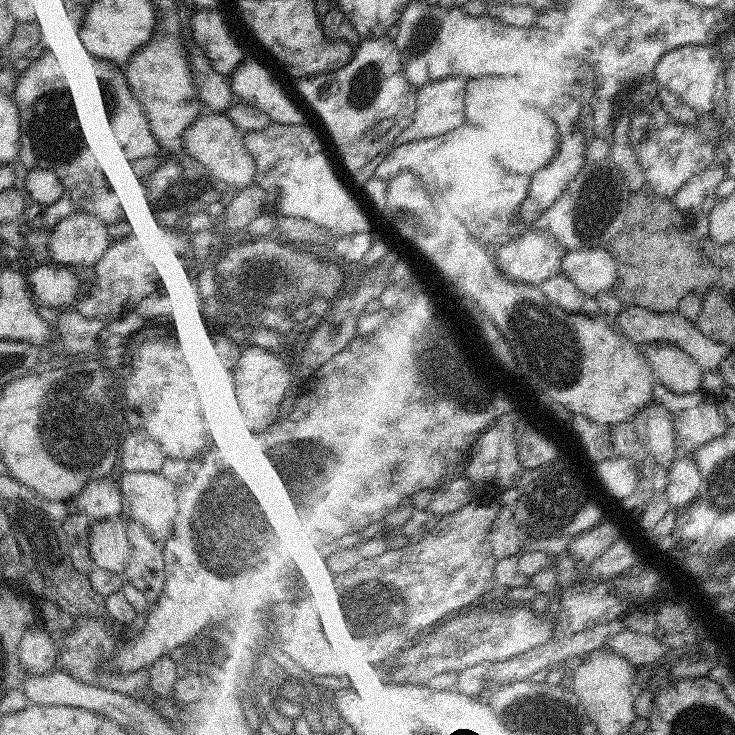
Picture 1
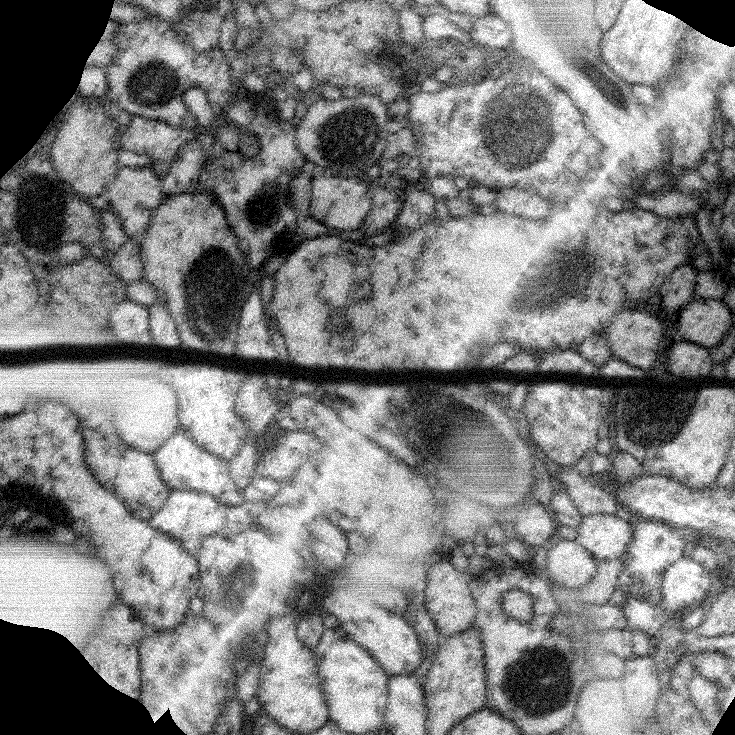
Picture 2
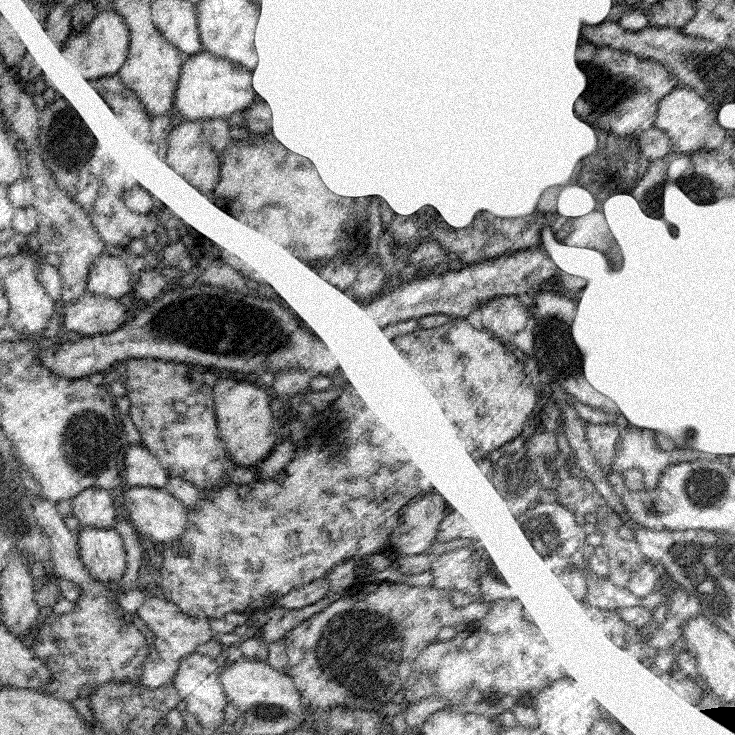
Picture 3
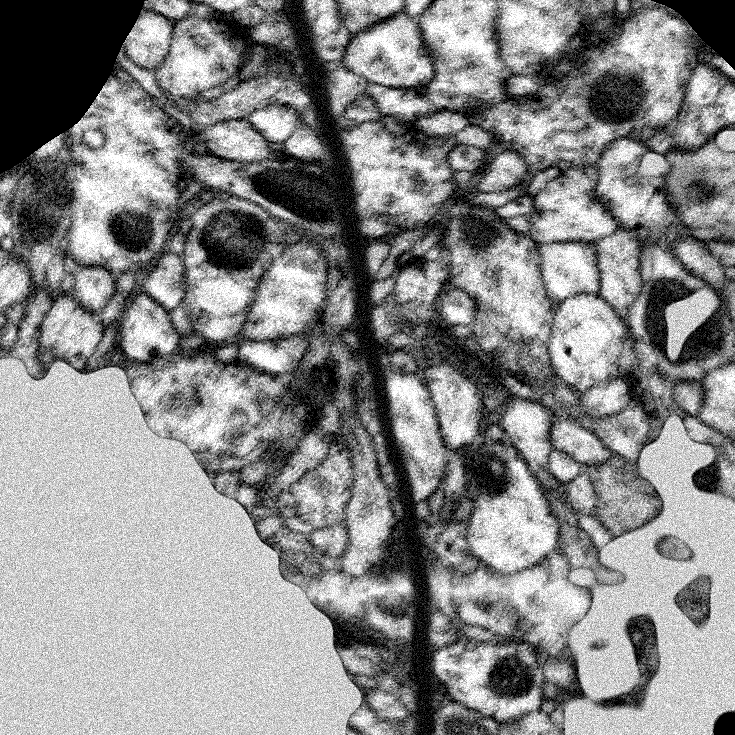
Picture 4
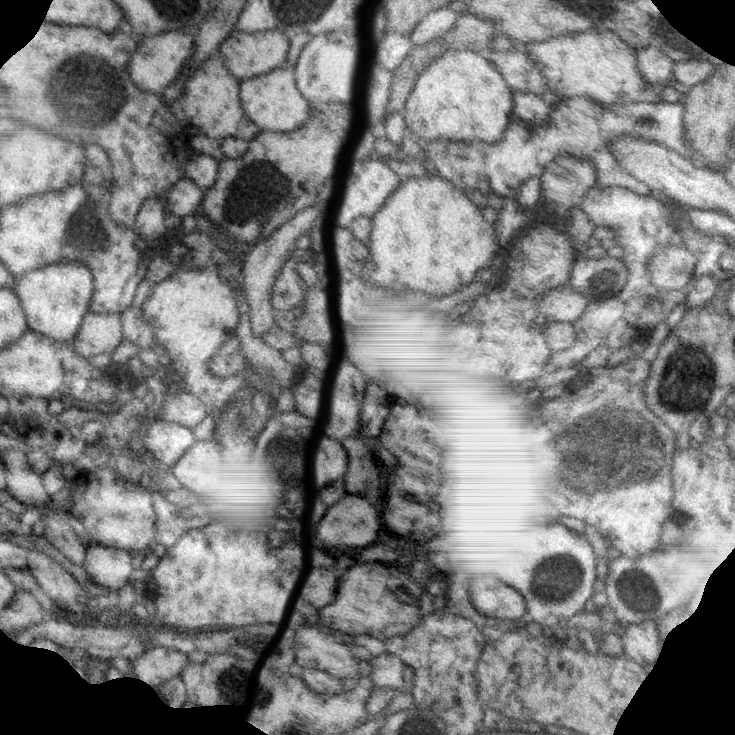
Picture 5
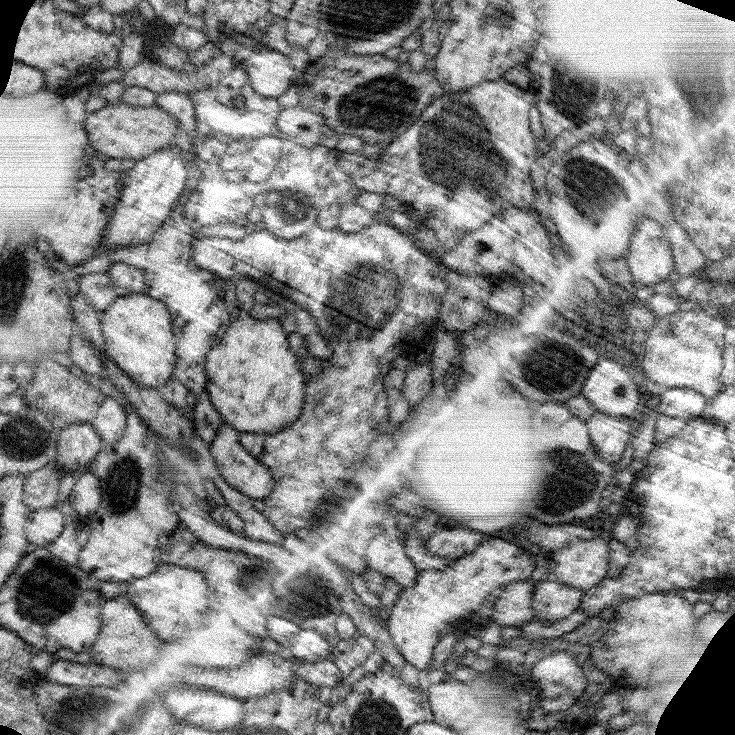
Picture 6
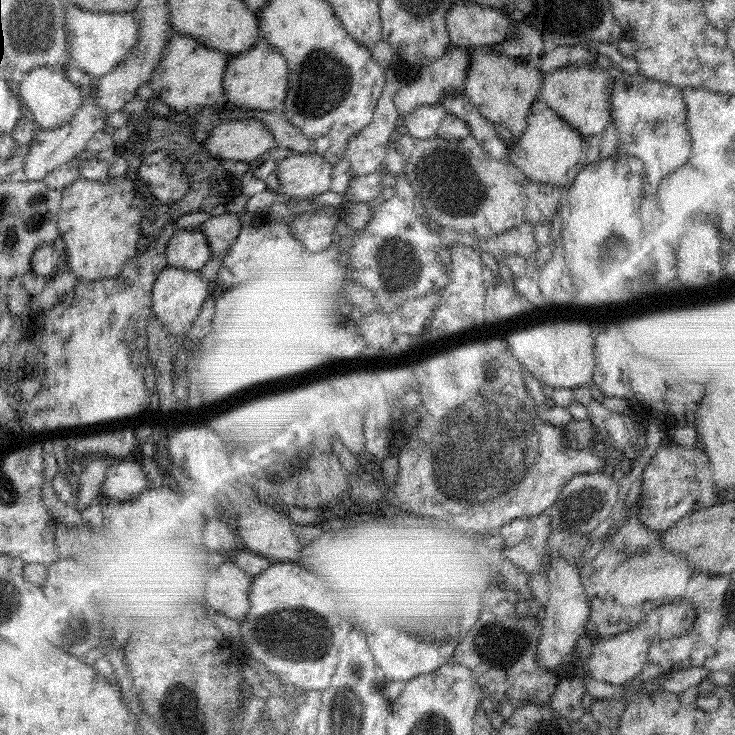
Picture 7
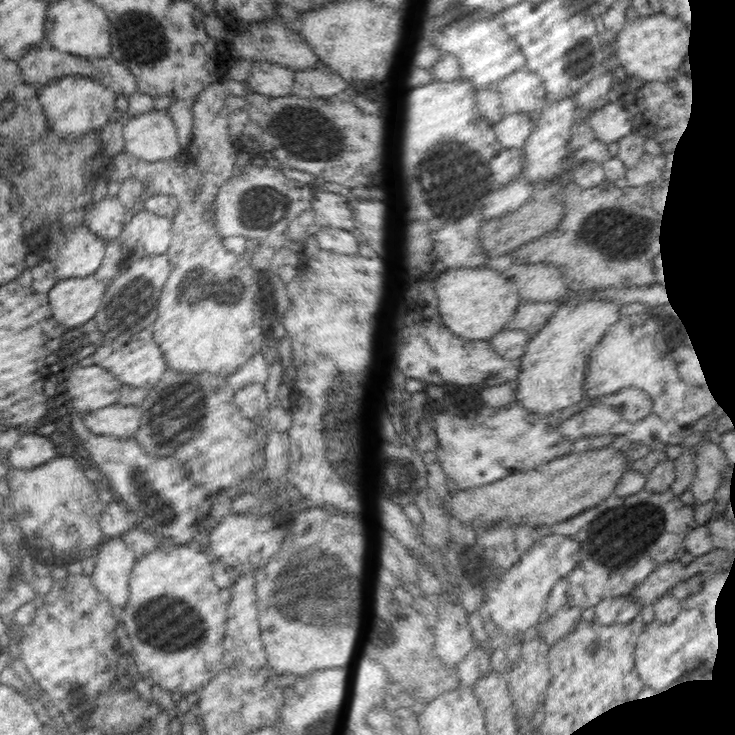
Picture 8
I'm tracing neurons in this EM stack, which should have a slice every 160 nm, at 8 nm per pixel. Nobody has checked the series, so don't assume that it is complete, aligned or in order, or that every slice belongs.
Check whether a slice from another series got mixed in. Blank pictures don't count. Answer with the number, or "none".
none

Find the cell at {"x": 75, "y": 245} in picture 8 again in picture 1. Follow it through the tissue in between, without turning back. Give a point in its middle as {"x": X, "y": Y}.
{"x": 81, "y": 242}

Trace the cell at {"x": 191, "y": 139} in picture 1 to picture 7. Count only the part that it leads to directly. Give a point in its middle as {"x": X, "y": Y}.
{"x": 242, "y": 141}

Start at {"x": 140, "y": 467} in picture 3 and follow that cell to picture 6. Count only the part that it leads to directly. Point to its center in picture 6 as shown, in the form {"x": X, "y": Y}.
{"x": 609, "y": 435}

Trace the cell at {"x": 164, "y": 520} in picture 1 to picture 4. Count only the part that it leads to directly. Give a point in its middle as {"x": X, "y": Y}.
{"x": 147, "y": 334}

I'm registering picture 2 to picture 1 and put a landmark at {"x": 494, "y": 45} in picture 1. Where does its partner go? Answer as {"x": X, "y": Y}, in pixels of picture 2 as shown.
{"x": 116, "y": 529}

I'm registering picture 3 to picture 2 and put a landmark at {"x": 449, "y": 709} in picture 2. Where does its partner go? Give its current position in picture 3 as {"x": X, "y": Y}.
{"x": 148, "y": 62}

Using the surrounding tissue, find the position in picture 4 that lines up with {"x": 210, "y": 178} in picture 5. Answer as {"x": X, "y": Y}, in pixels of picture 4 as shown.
{"x": 499, "y": 186}

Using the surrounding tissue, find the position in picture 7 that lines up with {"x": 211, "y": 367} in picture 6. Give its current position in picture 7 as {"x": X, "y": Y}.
{"x": 583, "y": 333}

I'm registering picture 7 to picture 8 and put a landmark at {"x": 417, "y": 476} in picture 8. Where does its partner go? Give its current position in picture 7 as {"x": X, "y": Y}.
{"x": 600, "y": 502}

